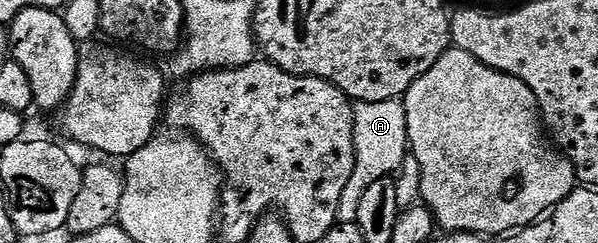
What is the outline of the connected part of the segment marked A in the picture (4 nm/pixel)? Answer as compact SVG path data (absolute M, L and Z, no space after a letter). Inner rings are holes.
M393 98L379 102L354 102L353 108L354 171L352 180L348 180L348 188L344 188L344 196L340 200L338 222L357 223L360 200L364 197L364 192L368 192L368 187L376 184L376 180L384 180L401 171L408 156L410 141L405 101Z

